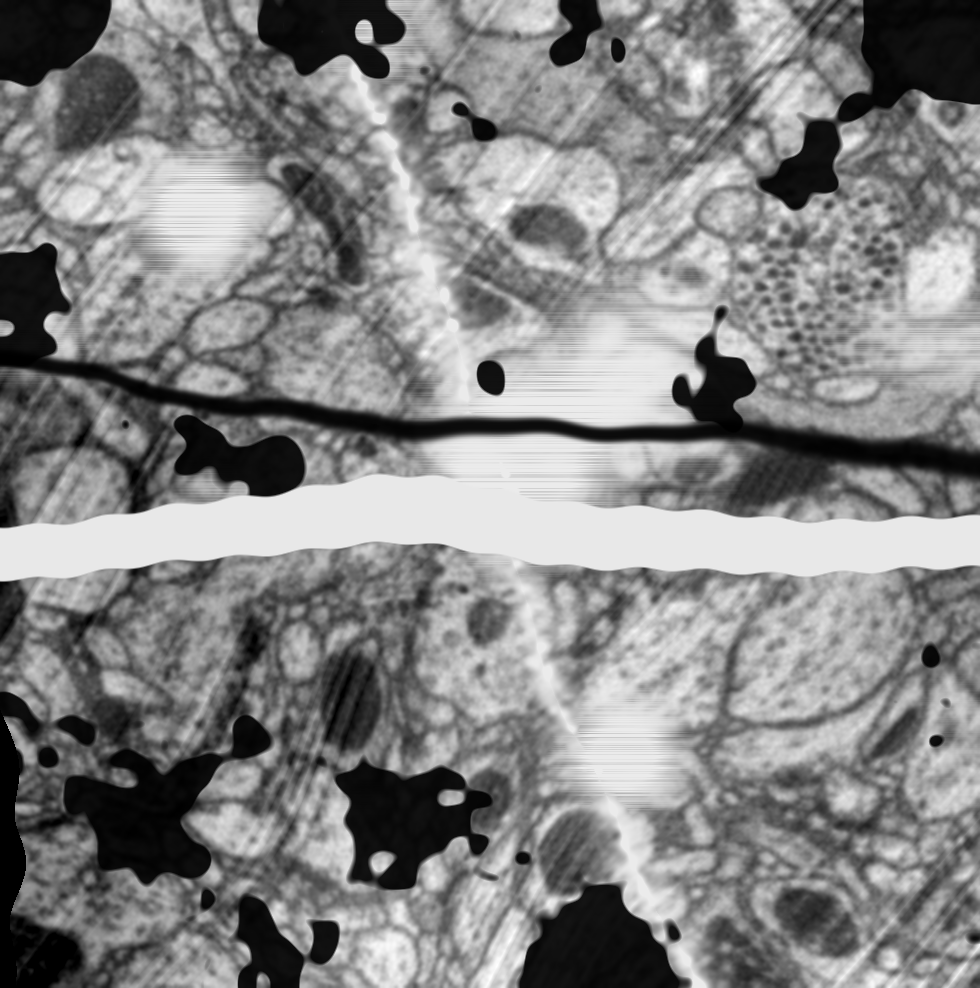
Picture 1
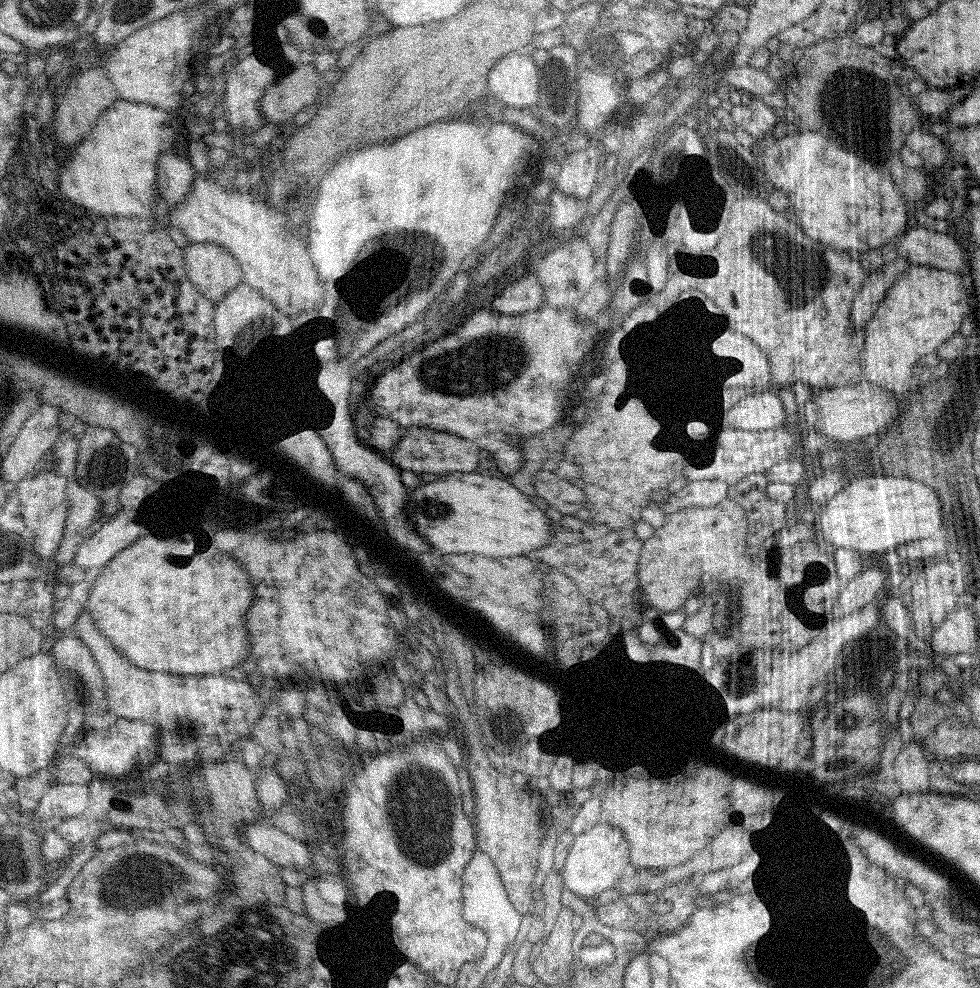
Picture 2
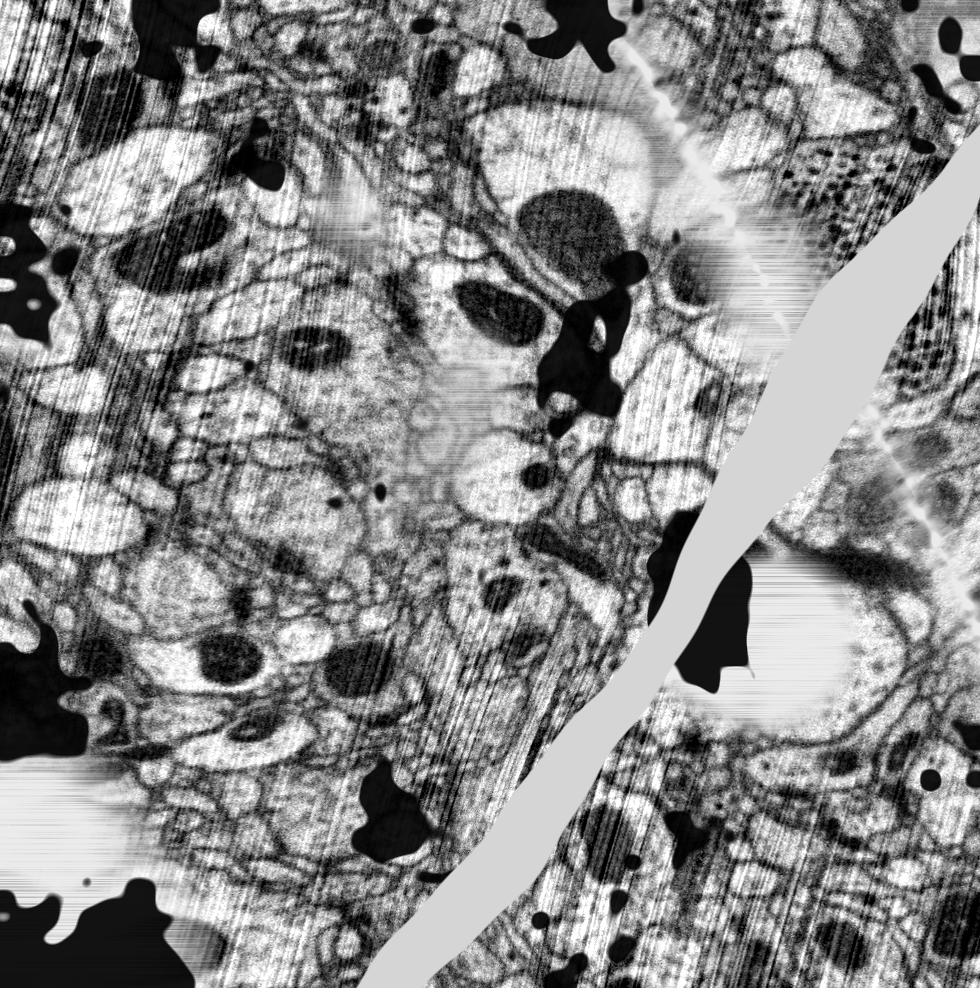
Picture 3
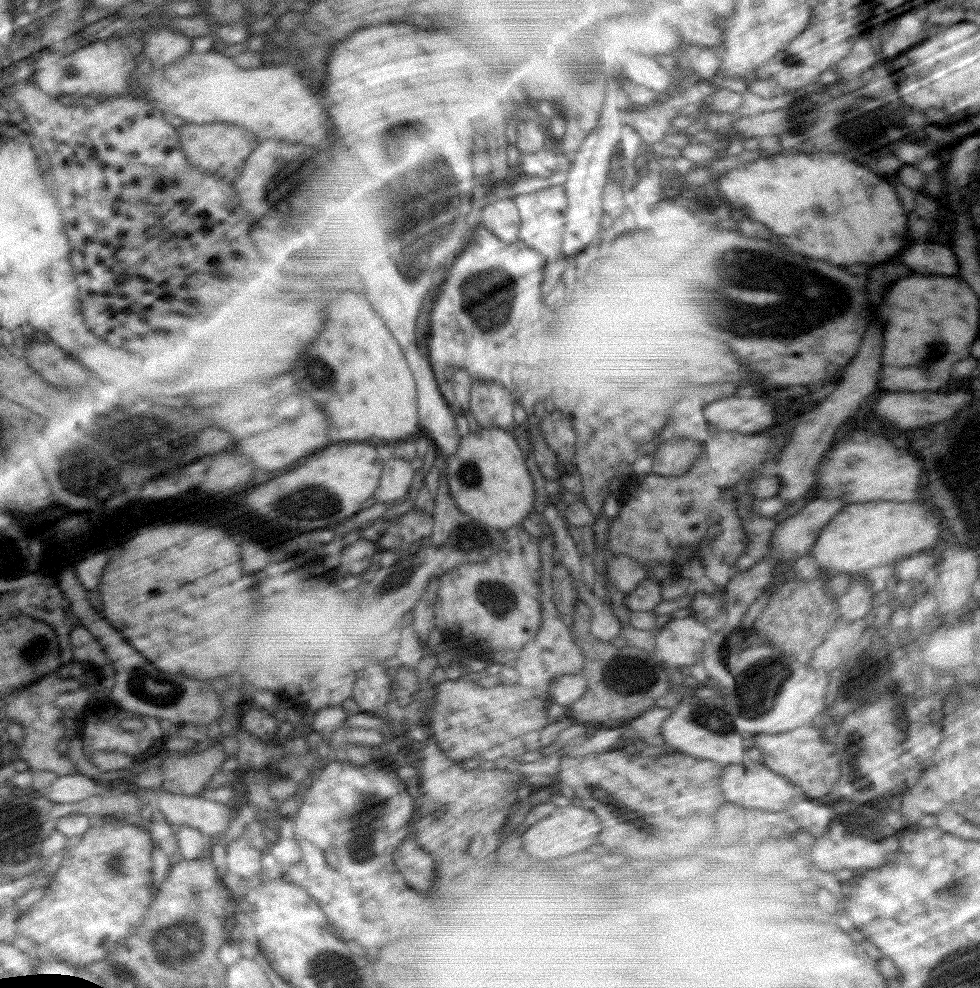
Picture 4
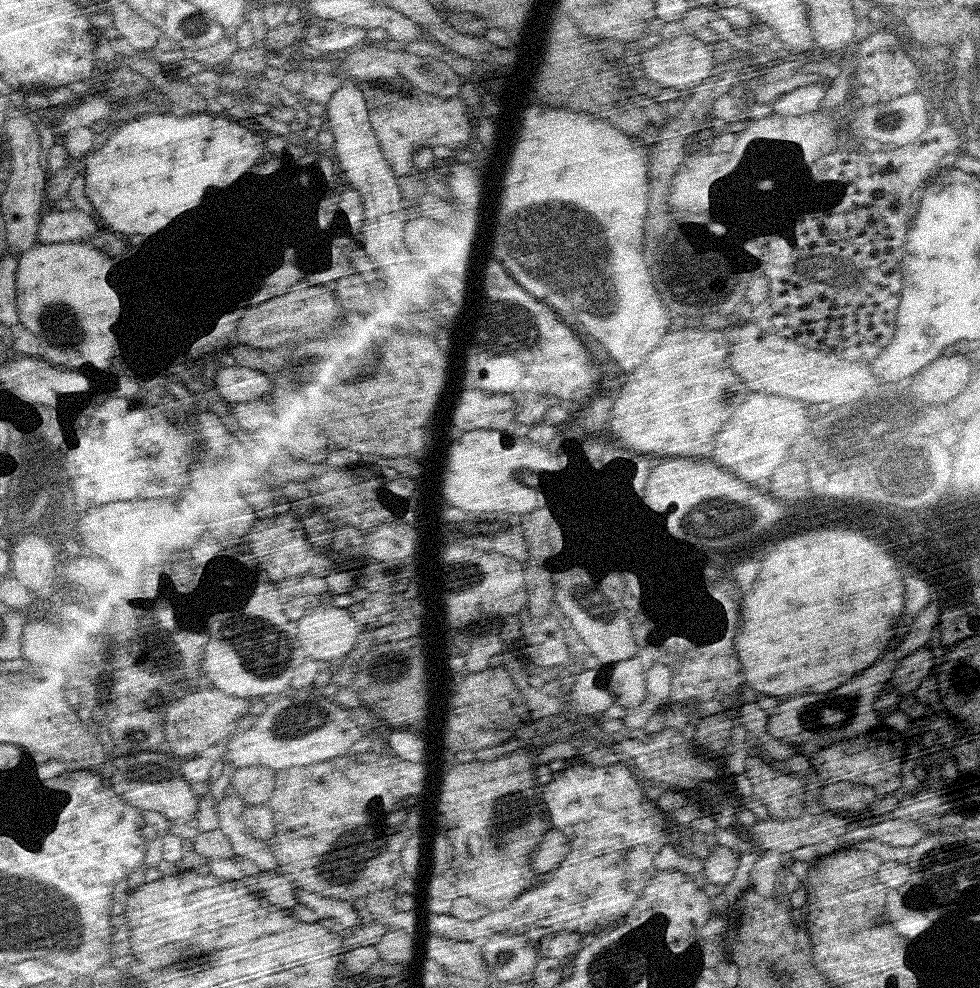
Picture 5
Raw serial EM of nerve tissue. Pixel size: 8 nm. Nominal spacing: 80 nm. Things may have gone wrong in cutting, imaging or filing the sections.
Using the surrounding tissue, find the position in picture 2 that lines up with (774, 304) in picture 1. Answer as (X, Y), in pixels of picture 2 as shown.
(183, 379)

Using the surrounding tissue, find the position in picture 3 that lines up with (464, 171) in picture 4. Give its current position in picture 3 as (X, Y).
(509, 207)

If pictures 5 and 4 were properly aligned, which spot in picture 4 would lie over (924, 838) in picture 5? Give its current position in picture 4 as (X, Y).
(44, 794)

